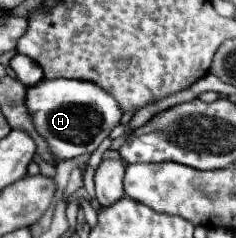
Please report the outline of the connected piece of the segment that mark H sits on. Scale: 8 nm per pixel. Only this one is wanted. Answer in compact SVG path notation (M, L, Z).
M43 79L39 85L27 89L25 103L37 133L45 137L57 159L71 159L83 153L93 153L123 117L123 109L113 99L113 95L89 81Z

